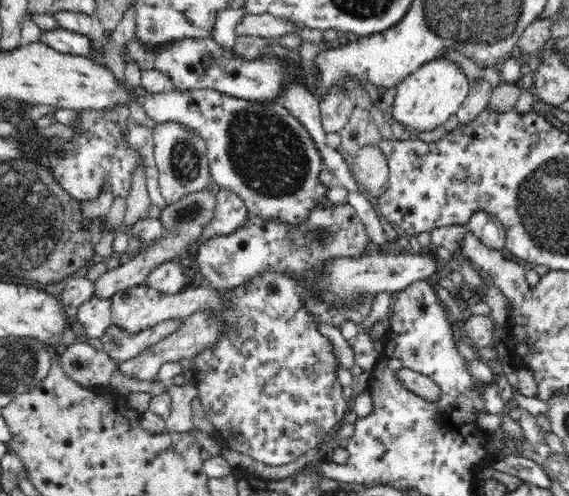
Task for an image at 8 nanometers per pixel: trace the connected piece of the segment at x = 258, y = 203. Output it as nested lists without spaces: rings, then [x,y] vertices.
[[[140,85],[138,98],[144,112],[156,123],[177,121],[204,138],[212,180],[221,188],[235,191],[247,205],[248,211],[268,219],[298,225],[308,217],[308,213],[316,205],[331,205],[326,198],[328,188],[318,184],[318,175],[322,167],[320,154],[310,134],[295,117],[292,117],[282,103],[244,101],[218,93],[214,89],[200,89],[200,91],[186,91],[186,93],[172,90],[168,93],[148,95]]]

